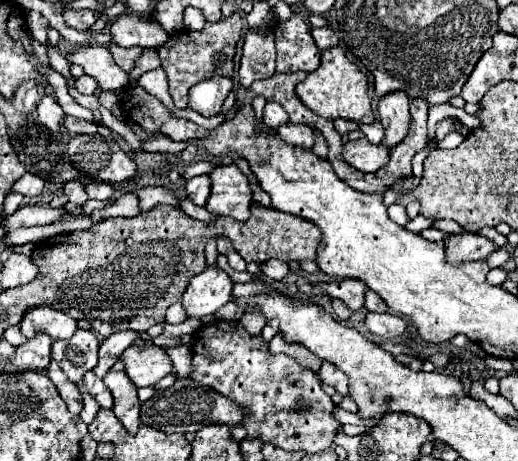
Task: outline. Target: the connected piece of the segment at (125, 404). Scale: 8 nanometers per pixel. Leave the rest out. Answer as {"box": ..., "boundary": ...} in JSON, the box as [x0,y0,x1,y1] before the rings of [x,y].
{"box":[103,372,141,434],"boundary":[[[107,372],[103,380],[115,398],[115,416],[123,422],[129,434],[135,434],[141,424],[141,402],[135,384],[125,376],[125,372]]]}

